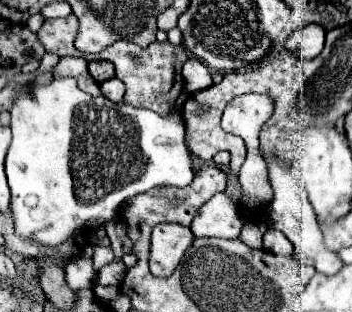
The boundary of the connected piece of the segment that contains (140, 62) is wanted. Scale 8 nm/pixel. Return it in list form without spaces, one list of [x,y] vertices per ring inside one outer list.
[[[115,41],[113,45],[109,45],[107,49],[103,49],[97,55],[85,55],[85,59],[111,61],[115,65],[115,77],[127,85],[123,101],[127,101],[135,107],[147,107],[161,115],[171,115],[177,97],[183,93],[181,67],[187,61],[187,53],[183,47],[173,47],[169,41],[153,43],[147,49],[141,49],[139,45],[129,43],[129,41]]]

